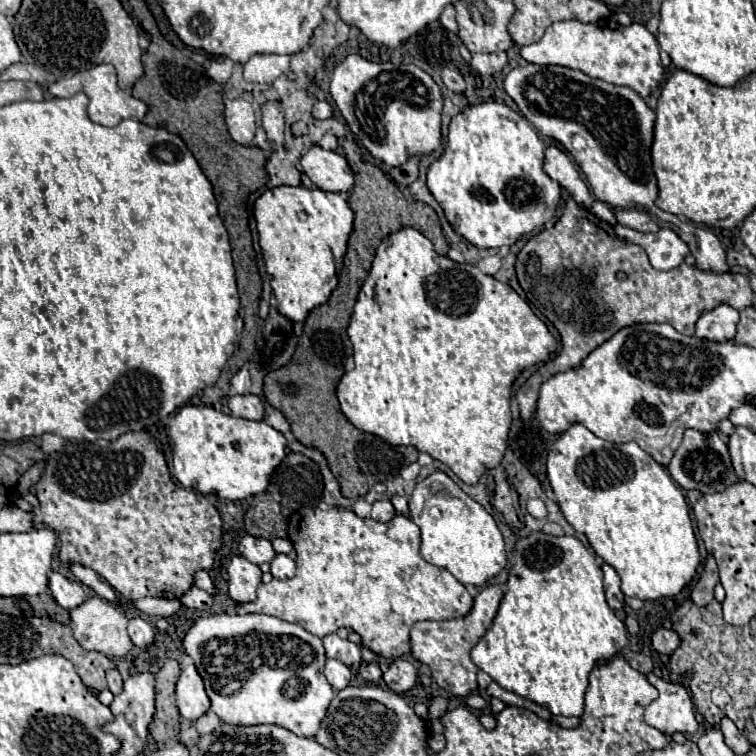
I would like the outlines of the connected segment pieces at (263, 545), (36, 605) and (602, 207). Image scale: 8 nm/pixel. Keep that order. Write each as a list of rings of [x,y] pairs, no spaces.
[[[248,534],[240,540],[238,550],[240,550],[240,554],[242,554],[246,560],[250,560],[252,564],[258,564],[258,566],[264,564],[264,562],[270,562],[270,560],[276,556],[276,552],[274,552],[270,540],[266,540],[266,538],[256,538],[256,536],[248,536]]]
[[[50,594],[32,596],[32,598],[28,598],[28,602],[30,602],[30,606],[32,606],[32,610],[34,610],[36,616],[48,616],[48,618],[54,618],[54,620],[58,620],[62,624],[70,624],[68,610],[60,608]]]
[[[596,200],[596,202],[592,204],[592,208],[590,208],[590,210],[592,210],[600,220],[604,220],[604,222],[608,222],[608,224],[612,224],[612,226],[616,224],[616,218],[614,218],[614,214],[612,214],[612,210],[610,210],[610,206],[608,206],[608,204],[604,204],[604,202],[598,202],[598,200]]]

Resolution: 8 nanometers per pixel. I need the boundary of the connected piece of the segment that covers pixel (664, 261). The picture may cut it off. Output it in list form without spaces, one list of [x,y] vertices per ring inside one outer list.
[[[616,224],[614,230],[620,240],[642,246],[650,258],[650,264],[656,270],[672,270],[680,266],[690,252],[688,244],[682,242],[670,228],[660,228],[656,234],[642,234],[632,228]]]

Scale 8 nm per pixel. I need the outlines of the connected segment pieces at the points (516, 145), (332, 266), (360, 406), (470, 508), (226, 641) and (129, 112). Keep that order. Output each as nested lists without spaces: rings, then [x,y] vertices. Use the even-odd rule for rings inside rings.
[[[494,100],[466,106],[450,122],[448,146],[444,154],[432,162],[428,170],[428,188],[436,202],[442,206],[452,228],[478,248],[502,248],[512,246],[518,238],[544,226],[554,218],[554,210],[560,202],[560,184],[542,170],[546,144],[534,132],[534,128],[519,113]]]
[[[278,186],[266,190],[254,204],[254,218],[260,236],[260,248],[266,262],[266,272],[270,274],[270,284],[274,296],[278,300],[278,310],[290,320],[304,320],[308,312],[330,298],[330,292],[338,284],[336,272],[336,256],[344,256],[346,240],[352,232],[354,212],[350,210],[348,202],[338,192],[324,192],[320,188],[306,188],[306,186]]]
[[[402,228],[380,242],[374,262],[372,262],[372,268],[368,272],[368,278],[364,280],[364,284],[358,292],[358,300],[356,300],[354,312],[350,316],[348,336],[354,346],[356,366],[350,372],[344,372],[344,376],[340,378],[338,388],[336,388],[344,416],[358,430],[376,434],[394,446],[416,446],[420,452],[428,452],[432,458],[446,464],[464,484],[476,484],[486,470],[496,468],[500,464],[500,460],[506,452],[508,430],[510,430],[510,422],[512,422],[512,414],[510,414],[512,382],[524,368],[528,368],[536,362],[548,360],[550,354],[554,354],[554,350],[556,350],[556,338],[550,334],[546,324],[532,312],[532,308],[516,294],[516,290],[512,290],[508,284],[498,282],[496,278],[480,272],[476,266],[458,264],[446,256],[436,254],[432,242],[416,228]]]
[[[436,470],[416,484],[410,496],[410,518],[422,532],[422,558],[446,568],[464,586],[484,586],[506,566],[504,540],[494,518],[444,472]],[[434,484],[442,484],[442,488],[434,488]]]
[[[214,614],[200,618],[186,634],[184,648],[198,666],[204,678],[208,698],[212,702],[212,712],[226,720],[226,724],[278,724],[298,736],[316,736],[320,722],[334,696],[332,686],[324,676],[324,646],[322,640],[298,624],[284,622],[266,614]]]
[[[98,64],[98,66],[90,68],[90,70],[76,72],[70,78],[56,80],[54,84],[48,86],[48,92],[52,96],[58,96],[58,98],[72,96],[74,92],[84,92],[88,96],[88,100],[90,100],[88,102],[88,116],[90,116],[90,120],[96,122],[96,124],[102,124],[102,126],[116,126],[124,118],[142,120],[144,114],[146,114],[146,110],[148,110],[142,100],[136,100],[134,96],[130,96],[128,92],[124,92],[122,88],[118,88],[118,84],[116,84],[116,70],[110,64]]]

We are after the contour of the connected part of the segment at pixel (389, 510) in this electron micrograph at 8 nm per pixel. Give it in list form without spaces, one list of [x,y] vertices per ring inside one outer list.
[[[378,500],[372,504],[372,518],[378,522],[388,522],[396,516],[396,510],[390,500]]]

